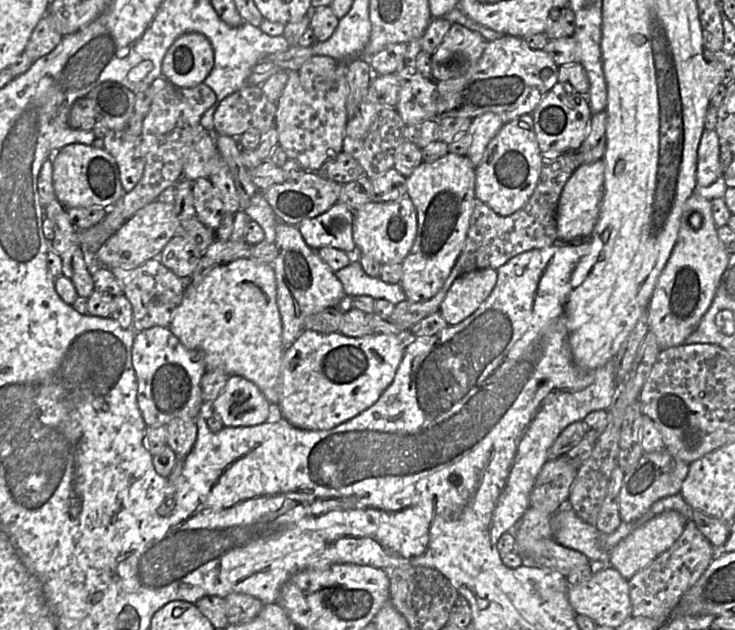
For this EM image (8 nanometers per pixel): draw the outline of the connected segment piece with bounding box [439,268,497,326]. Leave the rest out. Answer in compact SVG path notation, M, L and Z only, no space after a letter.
M474 270L458 277L449 288L439 312L449 326L472 315L489 297L497 281L497 270Z

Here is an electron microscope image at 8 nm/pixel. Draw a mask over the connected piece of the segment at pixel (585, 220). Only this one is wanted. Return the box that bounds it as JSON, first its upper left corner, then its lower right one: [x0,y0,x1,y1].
[557,159,605,243]

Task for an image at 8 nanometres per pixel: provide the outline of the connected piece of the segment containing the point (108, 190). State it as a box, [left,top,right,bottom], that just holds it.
[53,143,124,208]

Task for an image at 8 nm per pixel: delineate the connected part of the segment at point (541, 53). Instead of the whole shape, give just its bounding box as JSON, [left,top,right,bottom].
[437,35,559,123]

